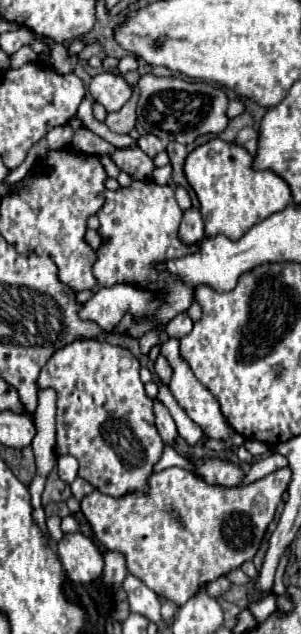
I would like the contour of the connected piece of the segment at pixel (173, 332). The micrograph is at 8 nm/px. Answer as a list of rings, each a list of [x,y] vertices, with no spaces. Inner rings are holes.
[[[184,312],[184,314],[180,314],[180,316],[176,316],[168,326],[166,326],[166,334],[168,334],[168,338],[184,338],[188,332],[192,330],[192,320],[190,320],[190,316]]]

